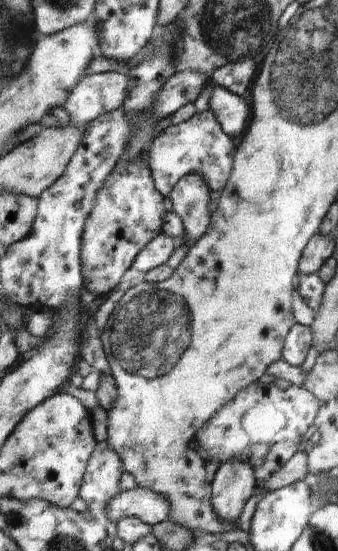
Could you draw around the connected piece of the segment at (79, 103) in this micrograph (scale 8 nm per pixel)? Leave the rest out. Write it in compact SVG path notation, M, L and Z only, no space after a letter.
M114 71L87 74L75 84L62 108L69 114L73 126L84 128L95 118L122 108L127 94L127 75Z

